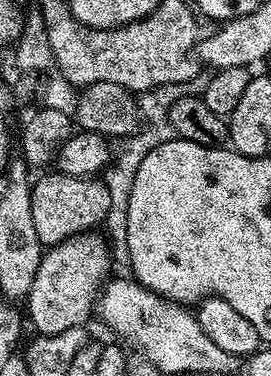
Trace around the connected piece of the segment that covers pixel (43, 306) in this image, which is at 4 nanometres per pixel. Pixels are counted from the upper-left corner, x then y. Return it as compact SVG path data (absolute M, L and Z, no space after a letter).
M99 232L78 234L50 247L43 255L25 299L34 333L57 334L68 328L86 327L96 313L99 292L112 273L111 262L113 255L108 239Z

